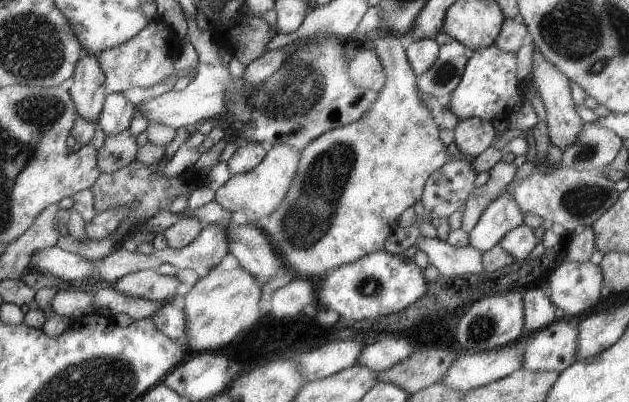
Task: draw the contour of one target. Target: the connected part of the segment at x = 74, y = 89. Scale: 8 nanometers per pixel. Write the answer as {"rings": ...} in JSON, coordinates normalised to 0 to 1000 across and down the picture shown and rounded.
{"rings":[[[137,132],[124,152],[121,182],[111,201],[114,214],[110,231],[122,259],[124,286],[153,308],[172,234],[167,221],[167,187],[154,144]]]}

